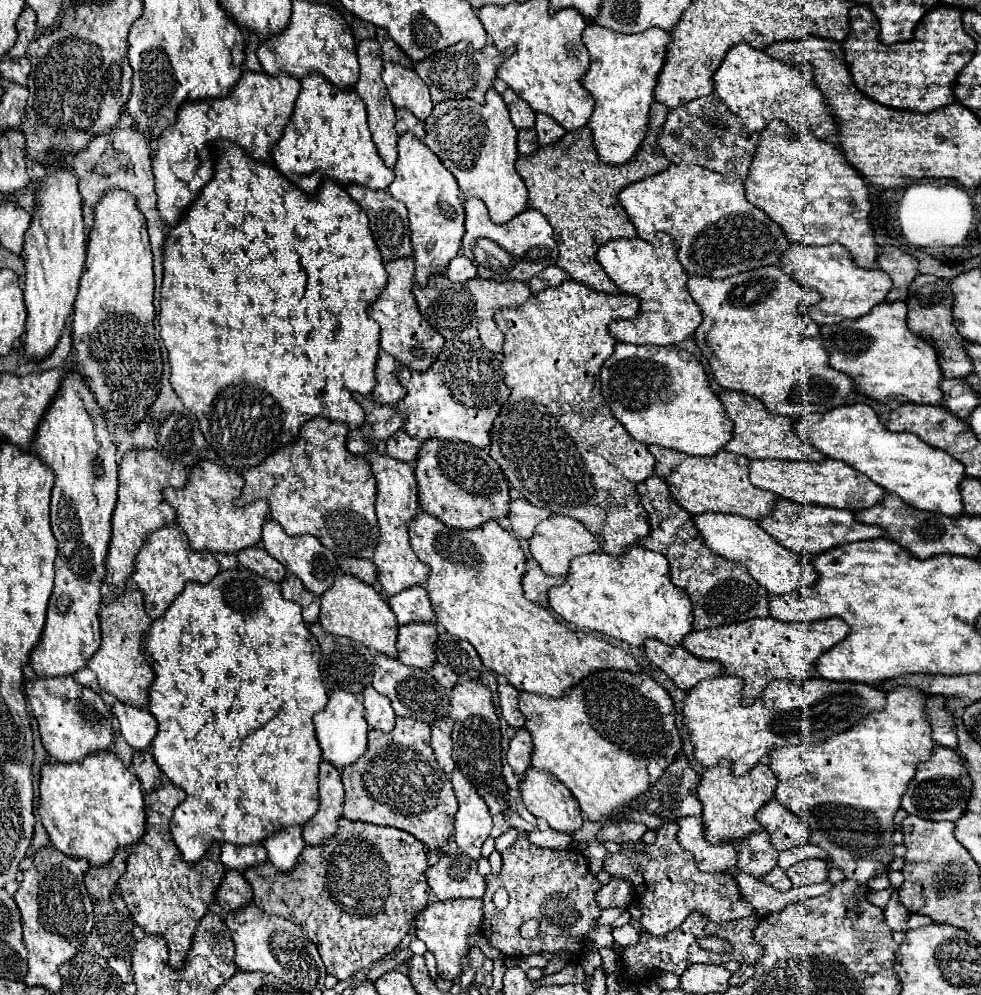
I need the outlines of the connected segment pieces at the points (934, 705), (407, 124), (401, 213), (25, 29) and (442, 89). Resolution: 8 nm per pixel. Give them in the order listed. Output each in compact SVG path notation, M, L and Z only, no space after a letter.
M928 698L930 702L926 704L926 718L932 726L932 740L936 746L944 748L956 748L956 728L954 728L954 714L944 710L944 698Z
M398 108L396 110L396 132L398 134L404 134L404 132L414 132L420 140L424 138L424 124L410 112L410 110L404 110L404 108Z
M348 184L346 192L362 206L362 210L366 212L368 220L370 220L370 230L372 236L382 252L384 260L396 260L396 258L404 258L404 256L412 256L412 244L410 244L410 228L408 228L408 214L406 214L406 206L398 200L394 200L388 192L378 192L378 190L368 190L366 186L360 184Z
M26 6L22 10L22 14L16 20L16 30L18 30L18 38L14 42L14 46L8 50L10 58L22 58L26 54L28 44L34 40L34 32L36 32L36 14L30 6Z
M458 42L454 46L448 46L428 58L424 58L422 62L418 62L414 66L414 70L428 84L434 104L444 102L448 98L472 98L482 104L484 92L488 88L492 88L492 80L496 78L496 68L500 66L502 60L506 60L512 54L514 54L514 48L508 48L502 52L496 46L486 44L482 50L474 50L468 42Z

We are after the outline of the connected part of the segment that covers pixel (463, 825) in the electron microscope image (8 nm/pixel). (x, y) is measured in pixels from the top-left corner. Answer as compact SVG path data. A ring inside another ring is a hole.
M458 768L450 774L450 780L458 798L458 812L454 816L454 840L464 854L478 860L482 844L492 830L490 810Z

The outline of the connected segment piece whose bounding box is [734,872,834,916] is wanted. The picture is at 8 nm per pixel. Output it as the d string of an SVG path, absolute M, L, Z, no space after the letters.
M738 872L734 878L738 880L738 886L740 886L740 892L744 894L744 900L748 900L748 904L752 904L752 908L756 910L758 916L774 914L774 912L782 910L786 904L792 904L798 900L822 896L830 890L830 886L834 886L830 880L826 880L824 884L812 884L806 888L792 886L788 892L780 892L780 890L774 890L772 886L760 882L758 878L744 874L744 872Z

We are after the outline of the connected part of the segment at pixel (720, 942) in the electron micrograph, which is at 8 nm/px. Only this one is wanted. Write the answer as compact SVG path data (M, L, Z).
M704 938L704 940L700 940L700 944L715 953L730 952L732 950L729 942L720 938L718 940L716 938Z

